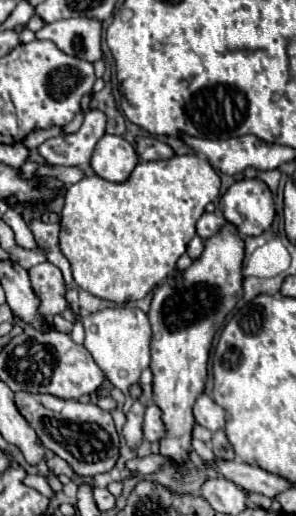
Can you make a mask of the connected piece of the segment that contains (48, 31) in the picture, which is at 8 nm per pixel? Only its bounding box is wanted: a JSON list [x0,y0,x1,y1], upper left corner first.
[37,17,101,63]

